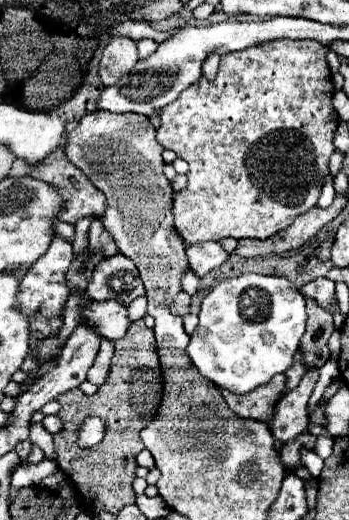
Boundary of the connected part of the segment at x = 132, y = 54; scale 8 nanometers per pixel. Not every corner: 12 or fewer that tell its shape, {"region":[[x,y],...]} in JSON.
{"region":[[111,38],[101,54],[99,76],[113,86],[137,64],[131,38]]}

